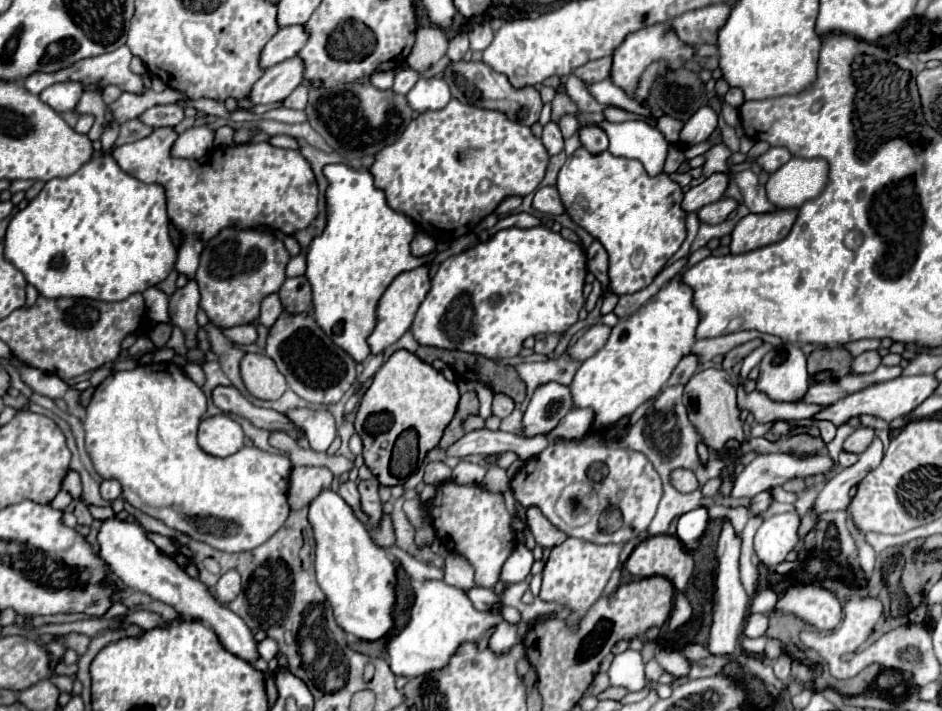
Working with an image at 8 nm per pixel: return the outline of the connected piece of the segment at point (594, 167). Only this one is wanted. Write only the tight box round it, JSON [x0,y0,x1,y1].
[556,148,686,296]

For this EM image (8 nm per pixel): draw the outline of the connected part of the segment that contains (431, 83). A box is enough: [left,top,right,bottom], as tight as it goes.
[406,76,450,112]

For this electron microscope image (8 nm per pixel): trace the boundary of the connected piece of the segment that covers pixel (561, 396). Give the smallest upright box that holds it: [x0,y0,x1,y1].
[522,382,570,434]

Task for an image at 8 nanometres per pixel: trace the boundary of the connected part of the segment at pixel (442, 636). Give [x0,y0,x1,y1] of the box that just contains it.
[386,580,502,678]

